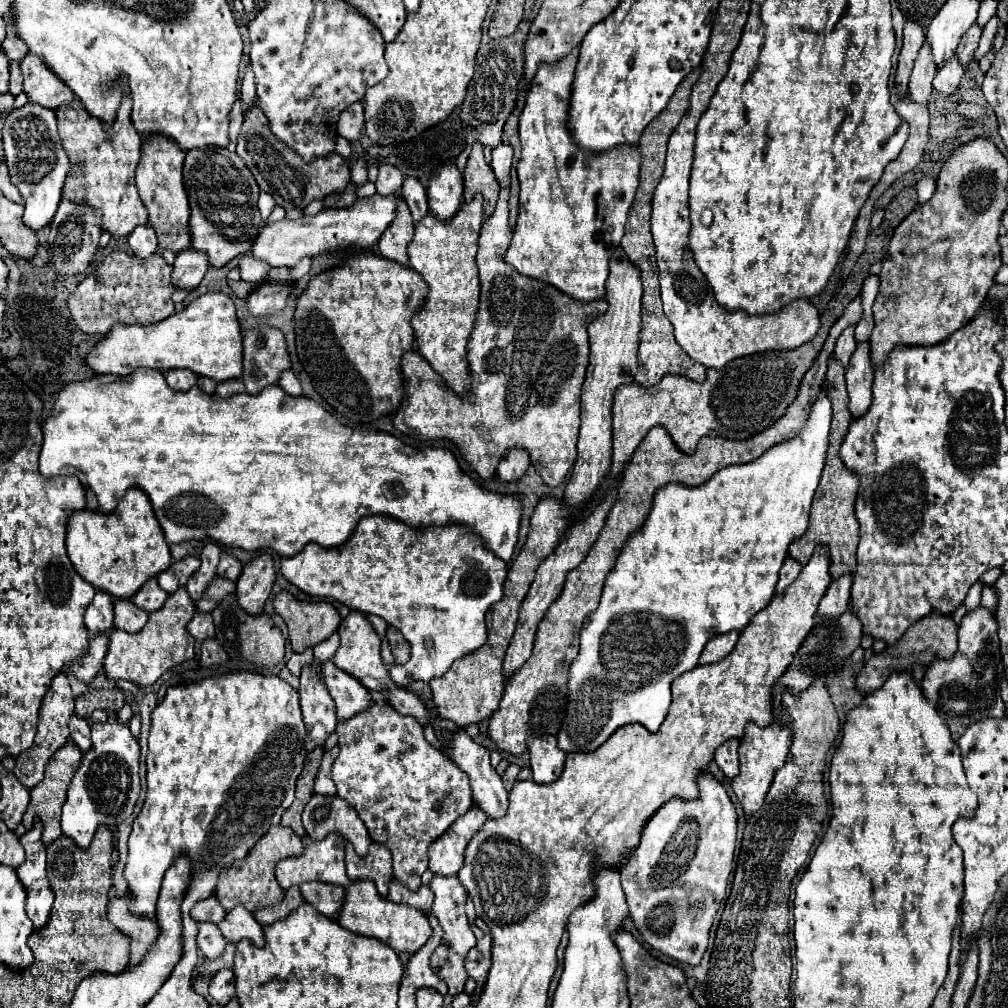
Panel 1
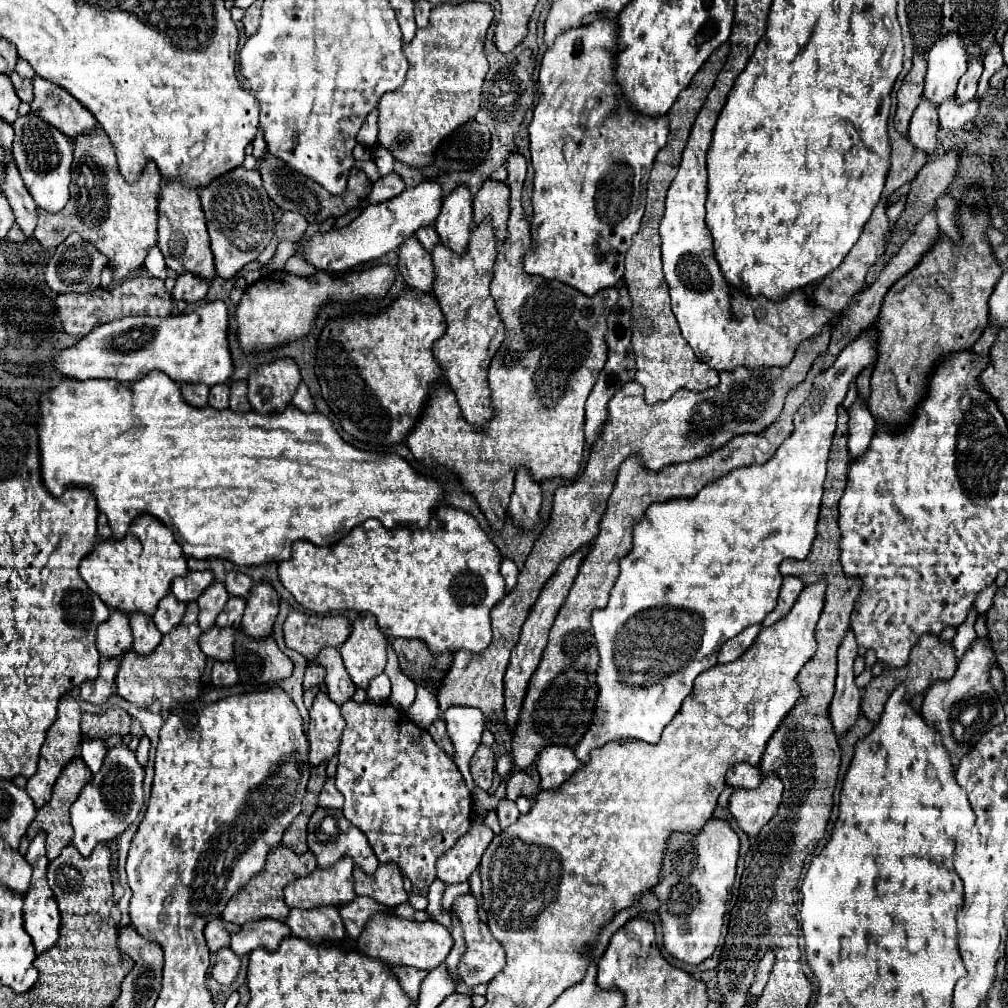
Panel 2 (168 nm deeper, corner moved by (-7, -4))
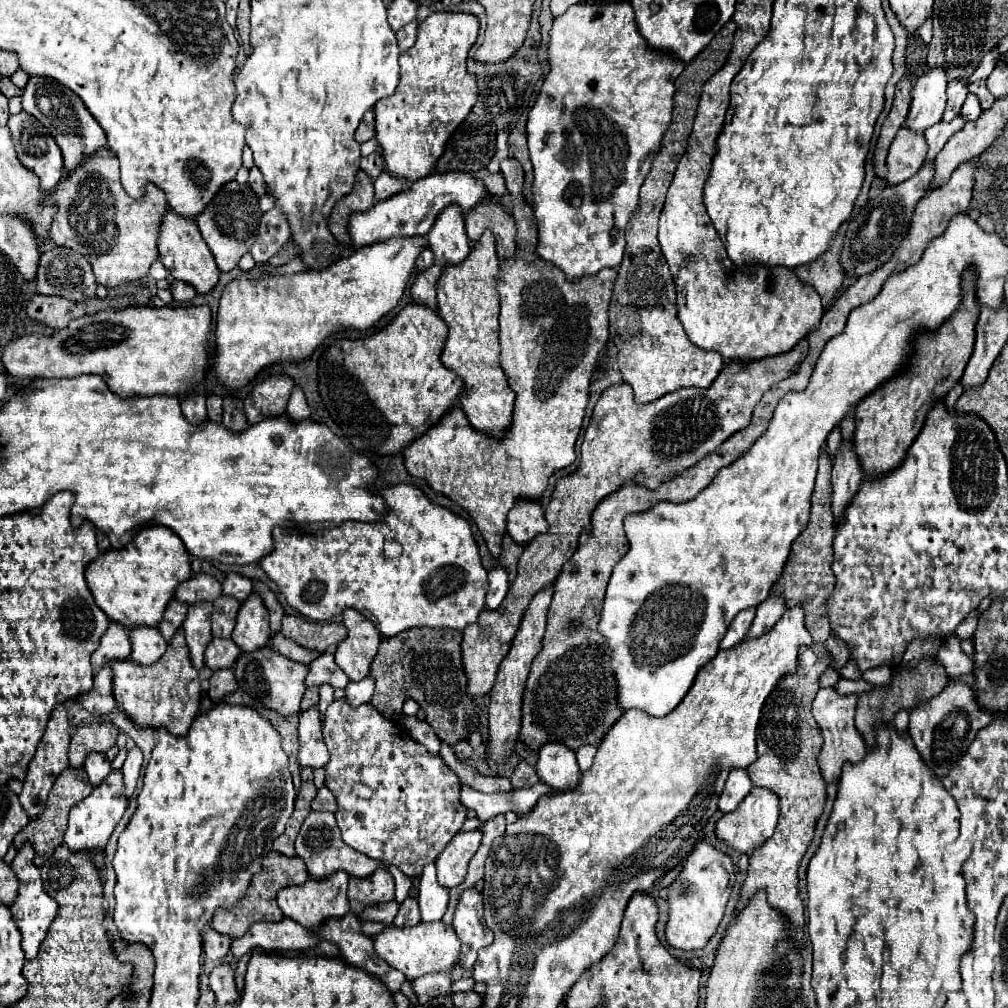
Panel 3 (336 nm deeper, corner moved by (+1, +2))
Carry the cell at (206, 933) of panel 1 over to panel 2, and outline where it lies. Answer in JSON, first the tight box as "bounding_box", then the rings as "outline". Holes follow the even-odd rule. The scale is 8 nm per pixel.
{"bounding_box":[211,948,239,984],"outline":[[[221,948],[217,952],[217,962],[211,970],[211,976],[219,984],[231,984],[239,974],[239,956],[231,952],[231,948]]]}

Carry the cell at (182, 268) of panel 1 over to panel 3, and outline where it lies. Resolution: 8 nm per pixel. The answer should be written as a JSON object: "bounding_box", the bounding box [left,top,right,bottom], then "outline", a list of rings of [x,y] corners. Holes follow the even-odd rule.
{"bounding_box":[171,280,197,302],"outline":[[[175,280],[175,282],[171,282],[171,294],[173,294],[173,298],[177,300],[177,302],[189,302],[189,300],[193,300],[195,298],[195,294],[197,294],[197,290],[191,286],[191,284],[187,284],[187,282],[181,282],[181,280]]]}

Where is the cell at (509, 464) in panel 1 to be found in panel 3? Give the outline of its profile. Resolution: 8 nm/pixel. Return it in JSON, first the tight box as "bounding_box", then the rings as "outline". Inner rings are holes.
{"bounding_box":[507,500,547,544],"outline":[[[517,500],[507,514],[507,532],[519,544],[531,542],[537,534],[547,532],[547,522],[539,500]]]}

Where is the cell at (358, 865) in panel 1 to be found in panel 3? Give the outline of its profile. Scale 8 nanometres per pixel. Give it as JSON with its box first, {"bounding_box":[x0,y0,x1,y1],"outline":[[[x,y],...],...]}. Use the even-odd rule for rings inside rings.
{"bounding_box":[349,868,395,912],"outline":[[[377,868],[367,878],[349,878],[349,902],[353,912],[363,910],[367,904],[391,902],[395,898],[395,882],[393,876],[385,868]]]}

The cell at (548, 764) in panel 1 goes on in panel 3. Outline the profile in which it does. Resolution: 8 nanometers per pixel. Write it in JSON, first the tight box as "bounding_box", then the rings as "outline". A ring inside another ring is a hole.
{"bounding_box":[535,742,581,790],"outline":[[[547,742],[541,746],[535,770],[539,780],[553,790],[571,790],[581,776],[575,752],[559,742]]]}

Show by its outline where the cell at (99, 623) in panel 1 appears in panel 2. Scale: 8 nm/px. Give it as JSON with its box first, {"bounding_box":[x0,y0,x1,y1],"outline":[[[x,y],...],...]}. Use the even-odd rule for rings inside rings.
{"bounding_box":[97,610,133,658],"outline":[[[111,610],[107,622],[99,626],[97,636],[97,650],[103,658],[117,658],[129,652],[133,646],[133,634],[129,628],[129,618],[123,612]]]}

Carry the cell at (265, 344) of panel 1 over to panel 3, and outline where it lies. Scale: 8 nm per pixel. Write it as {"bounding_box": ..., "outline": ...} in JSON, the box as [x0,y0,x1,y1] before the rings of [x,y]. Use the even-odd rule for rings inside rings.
{"bounding_box":[245,374,293,424],"outline":[[[271,374],[245,398],[245,414],[249,424],[255,424],[269,416],[285,414],[285,406],[293,388],[293,378],[287,374]]]}

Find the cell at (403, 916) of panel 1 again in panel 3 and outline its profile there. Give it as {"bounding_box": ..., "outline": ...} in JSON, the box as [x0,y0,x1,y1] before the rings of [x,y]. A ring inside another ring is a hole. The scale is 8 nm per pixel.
{"bounding_box":[373,922,459,980],"outline":[[[419,922],[419,926],[385,926],[377,936],[373,936],[373,948],[391,968],[401,970],[407,980],[415,980],[427,972],[441,972],[459,960],[459,938],[453,928],[443,926],[441,922]]]}

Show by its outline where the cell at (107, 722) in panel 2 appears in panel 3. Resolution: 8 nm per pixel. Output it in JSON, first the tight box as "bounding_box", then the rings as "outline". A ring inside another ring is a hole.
{"bounding_box":[69,720,117,768],"outline":[[[93,720],[89,724],[81,724],[73,730],[71,746],[69,746],[69,764],[71,768],[81,768],[83,758],[89,754],[89,750],[95,752],[107,752],[111,746],[115,746],[117,740],[117,726],[107,720]]]}

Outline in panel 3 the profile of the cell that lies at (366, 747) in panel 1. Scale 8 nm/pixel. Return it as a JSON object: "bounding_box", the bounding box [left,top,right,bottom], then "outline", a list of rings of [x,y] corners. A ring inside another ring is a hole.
{"bounding_box":[323,698,467,878],"outline":[[[345,698],[333,700],[325,712],[323,736],[331,754],[331,760],[325,766],[325,786],[335,794],[337,800],[335,818],[343,840],[373,860],[383,860],[397,866],[409,878],[421,876],[423,868],[435,862],[435,858],[461,830],[467,818],[467,810],[459,802],[459,778],[439,756],[429,754],[425,746],[397,732],[395,724],[371,704],[353,708]]]}

